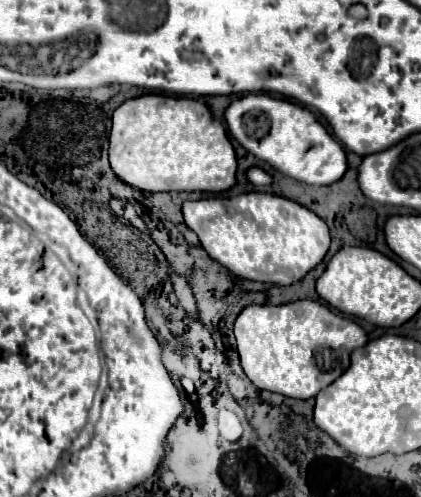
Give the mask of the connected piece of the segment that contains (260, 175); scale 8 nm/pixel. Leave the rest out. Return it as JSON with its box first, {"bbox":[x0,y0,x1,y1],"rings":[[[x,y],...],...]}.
{"bbox":[245,166,273,186],"rings":[[[257,166],[249,168],[249,170],[245,172],[245,176],[247,176],[247,180],[249,180],[251,184],[255,184],[255,186],[267,186],[267,184],[273,182],[273,178],[271,178],[265,170],[261,170],[261,168],[257,168]]]}

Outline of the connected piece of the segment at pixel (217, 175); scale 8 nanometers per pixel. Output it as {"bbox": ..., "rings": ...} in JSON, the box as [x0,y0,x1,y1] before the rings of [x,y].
{"bbox":[109,94,235,192],"rings":[[[145,94],[113,110],[109,162],[129,186],[147,192],[223,192],[235,184],[235,150],[205,102]]]}

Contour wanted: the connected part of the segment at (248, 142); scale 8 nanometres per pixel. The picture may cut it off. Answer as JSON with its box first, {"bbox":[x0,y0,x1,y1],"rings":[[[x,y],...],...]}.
{"bbox":[225,94,347,186],"rings":[[[247,94],[235,102],[229,104],[225,110],[225,122],[231,132],[231,136],[251,154],[255,154],[259,160],[269,162],[273,168],[283,172],[289,178],[295,178],[303,184],[313,184],[313,186],[327,186],[343,178],[347,170],[347,160],[343,148],[327,134],[325,126],[303,106],[293,104],[283,98],[273,98],[269,94]]]}

